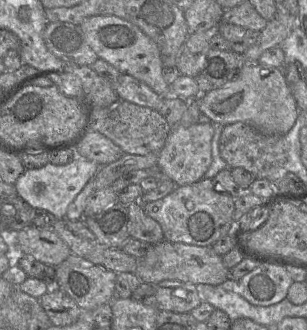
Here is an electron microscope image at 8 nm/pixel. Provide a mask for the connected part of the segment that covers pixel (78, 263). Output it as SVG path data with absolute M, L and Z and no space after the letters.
M70 254L55 268L54 286L68 295L83 312L111 303L117 273Z

